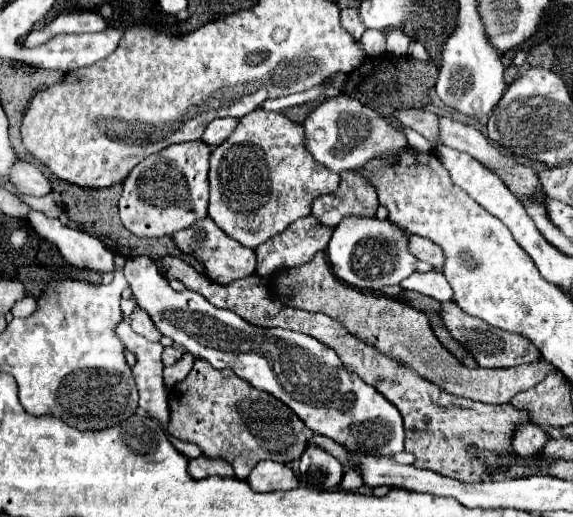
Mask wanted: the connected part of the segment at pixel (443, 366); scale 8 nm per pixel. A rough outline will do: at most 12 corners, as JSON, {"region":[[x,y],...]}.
{"region":[[326,253],[272,277],[318,311],[442,391],[510,403],[554,367],[464,367],[428,315],[346,287]]}

